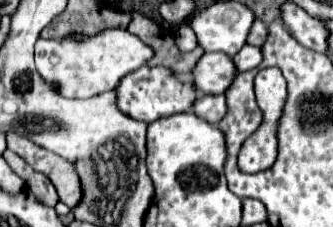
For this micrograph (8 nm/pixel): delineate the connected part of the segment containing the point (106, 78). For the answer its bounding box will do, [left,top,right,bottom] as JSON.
[35,28,153,98]

